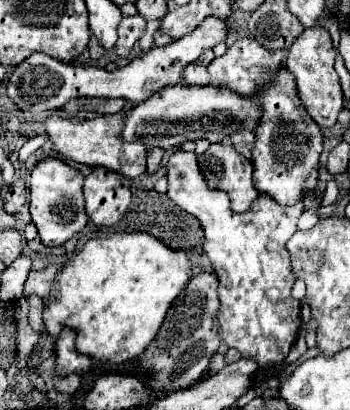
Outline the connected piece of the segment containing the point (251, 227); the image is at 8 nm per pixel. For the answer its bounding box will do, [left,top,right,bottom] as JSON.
[168,151,306,367]

